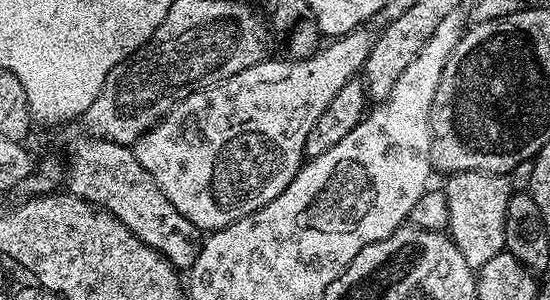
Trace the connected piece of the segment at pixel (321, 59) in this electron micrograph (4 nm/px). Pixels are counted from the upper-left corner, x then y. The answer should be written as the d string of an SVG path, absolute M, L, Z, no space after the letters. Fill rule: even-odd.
M361 27L344 37L335 38L329 44L332 45L329 49L328 46L321 48L320 52L314 54L310 59L259 61L254 67L246 67L246 71L238 71L238 75L234 75L218 85L212 85L209 89L199 89L197 93L190 94L189 97L177 103L155 127L143 133L136 141L134 152L138 163L142 163L142 167L146 167L146 171L150 171L154 183L158 183L158 187L162 187L166 199L170 199L170 203L174 203L174 207L178 207L178 211L182 211L182 215L186 215L186 219L190 219L190 223L194 223L201 231L224 229L230 223L266 207L266 203L270 203L270 199L278 199L278 195L282 195L282 191L286 191L286 187L290 187L294 175L298 175L301 165L306 160L304 155L306 135L310 135L310 127L314 127L314 123L318 123L318 115L322 115L322 111L326 111L326 107L330 107L330 99L334 99L334 95L338 95L338 91L342 91L342 87L346 87L346 83L353 80L363 70L374 40L373 34L368 34L366 30L367 28Z

